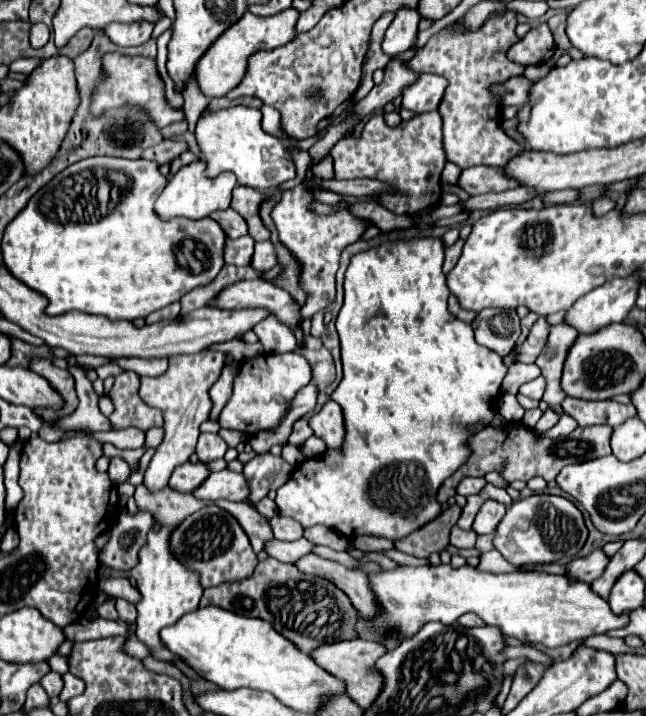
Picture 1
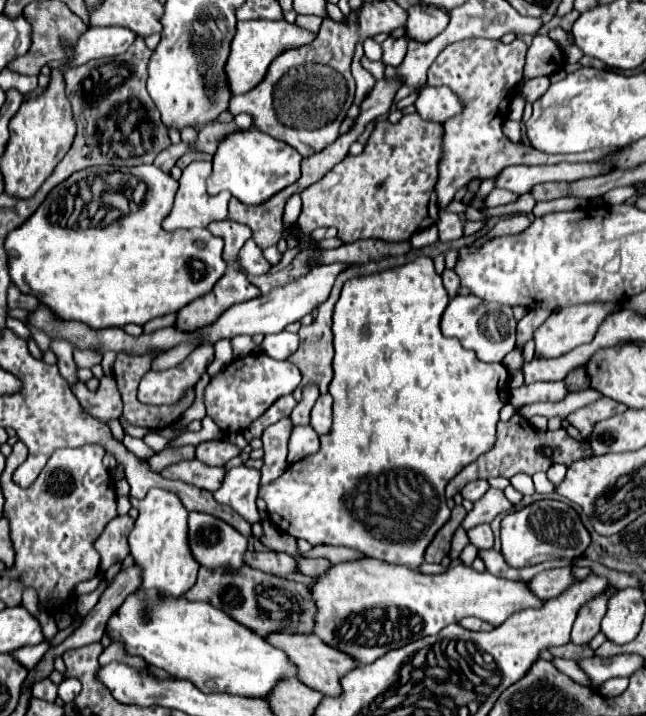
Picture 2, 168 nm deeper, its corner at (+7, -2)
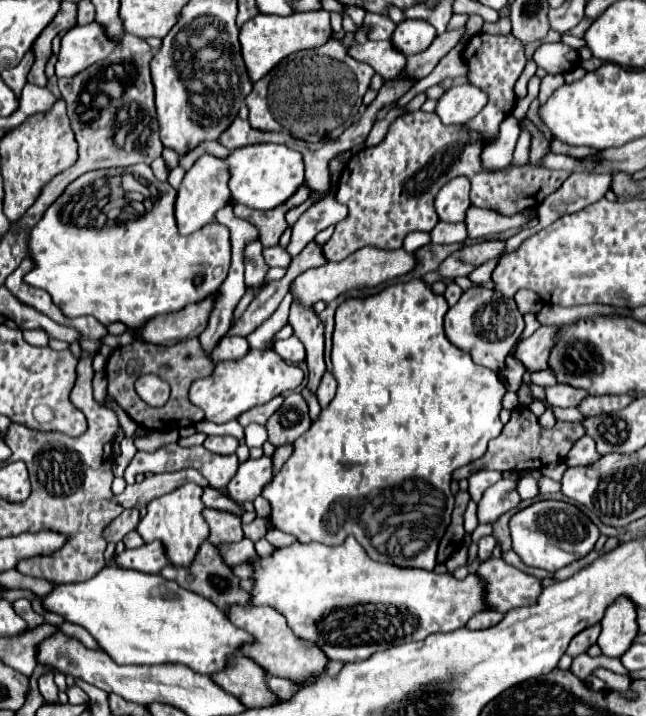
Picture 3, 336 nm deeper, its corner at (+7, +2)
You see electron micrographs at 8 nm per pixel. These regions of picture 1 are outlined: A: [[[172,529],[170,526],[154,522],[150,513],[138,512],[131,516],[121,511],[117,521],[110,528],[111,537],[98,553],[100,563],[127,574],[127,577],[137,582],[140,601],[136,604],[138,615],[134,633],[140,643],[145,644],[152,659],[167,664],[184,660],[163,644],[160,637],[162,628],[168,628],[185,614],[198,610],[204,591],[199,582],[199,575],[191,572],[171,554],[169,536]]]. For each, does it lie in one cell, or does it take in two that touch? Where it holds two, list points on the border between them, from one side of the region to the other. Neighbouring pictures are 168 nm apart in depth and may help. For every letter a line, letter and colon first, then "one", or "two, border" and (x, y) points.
A: two, border (155, 522), (147, 532), (146, 542), (138, 552), (137, 563), (127, 574)

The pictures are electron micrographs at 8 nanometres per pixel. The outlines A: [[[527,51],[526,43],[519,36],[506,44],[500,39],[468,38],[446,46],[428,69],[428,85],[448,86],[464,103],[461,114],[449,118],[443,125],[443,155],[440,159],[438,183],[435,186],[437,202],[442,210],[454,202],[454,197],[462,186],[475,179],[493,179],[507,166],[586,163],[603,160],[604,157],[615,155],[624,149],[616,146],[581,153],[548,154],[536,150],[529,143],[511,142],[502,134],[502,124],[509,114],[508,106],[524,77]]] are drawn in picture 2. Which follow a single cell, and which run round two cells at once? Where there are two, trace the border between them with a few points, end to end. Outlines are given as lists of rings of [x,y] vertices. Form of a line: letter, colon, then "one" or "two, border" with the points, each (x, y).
A: one

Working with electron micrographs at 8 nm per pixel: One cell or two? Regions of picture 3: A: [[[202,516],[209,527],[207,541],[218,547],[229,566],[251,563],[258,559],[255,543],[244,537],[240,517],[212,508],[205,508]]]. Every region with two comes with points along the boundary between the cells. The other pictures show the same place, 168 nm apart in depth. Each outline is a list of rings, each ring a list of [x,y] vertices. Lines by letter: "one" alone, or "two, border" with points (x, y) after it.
A: two, border (245, 537), (234, 543), (216, 546)

